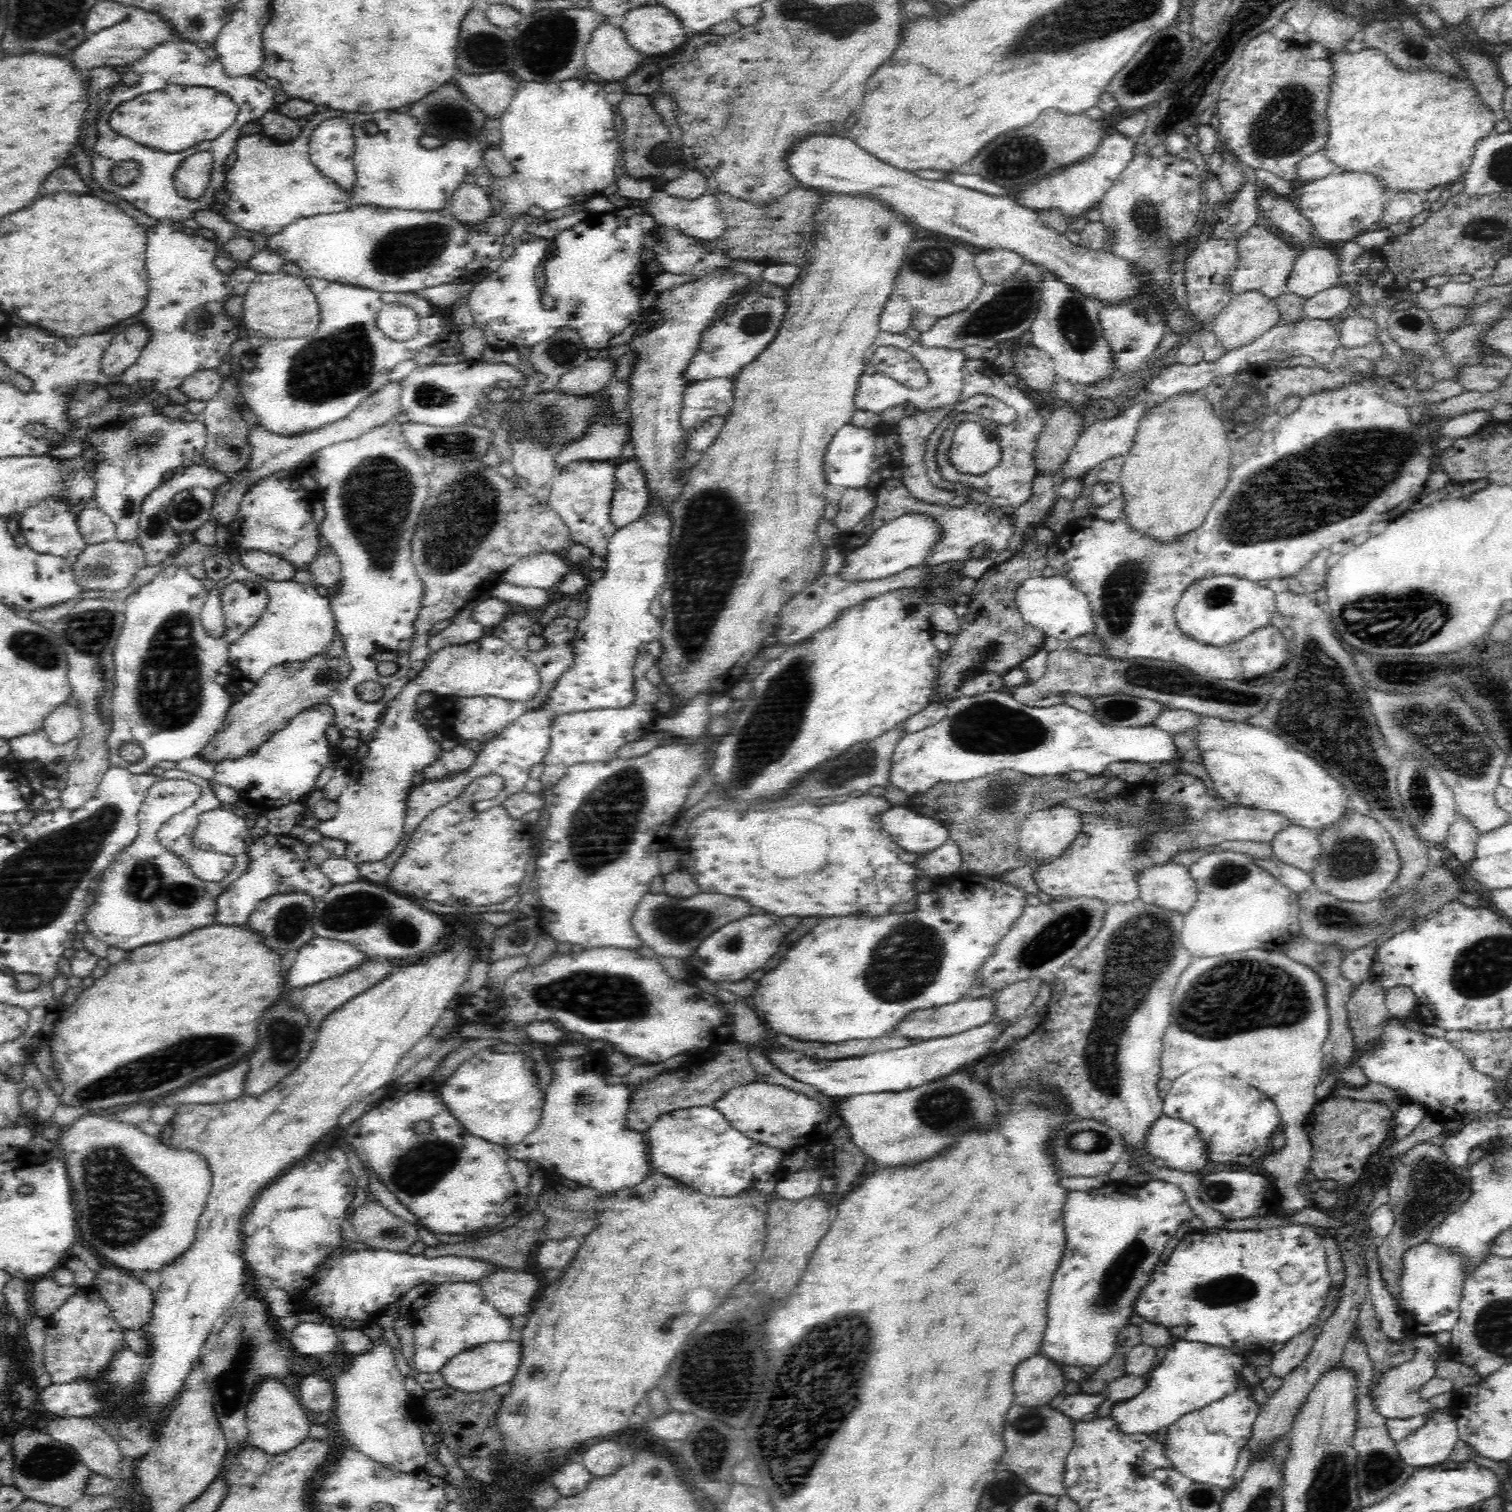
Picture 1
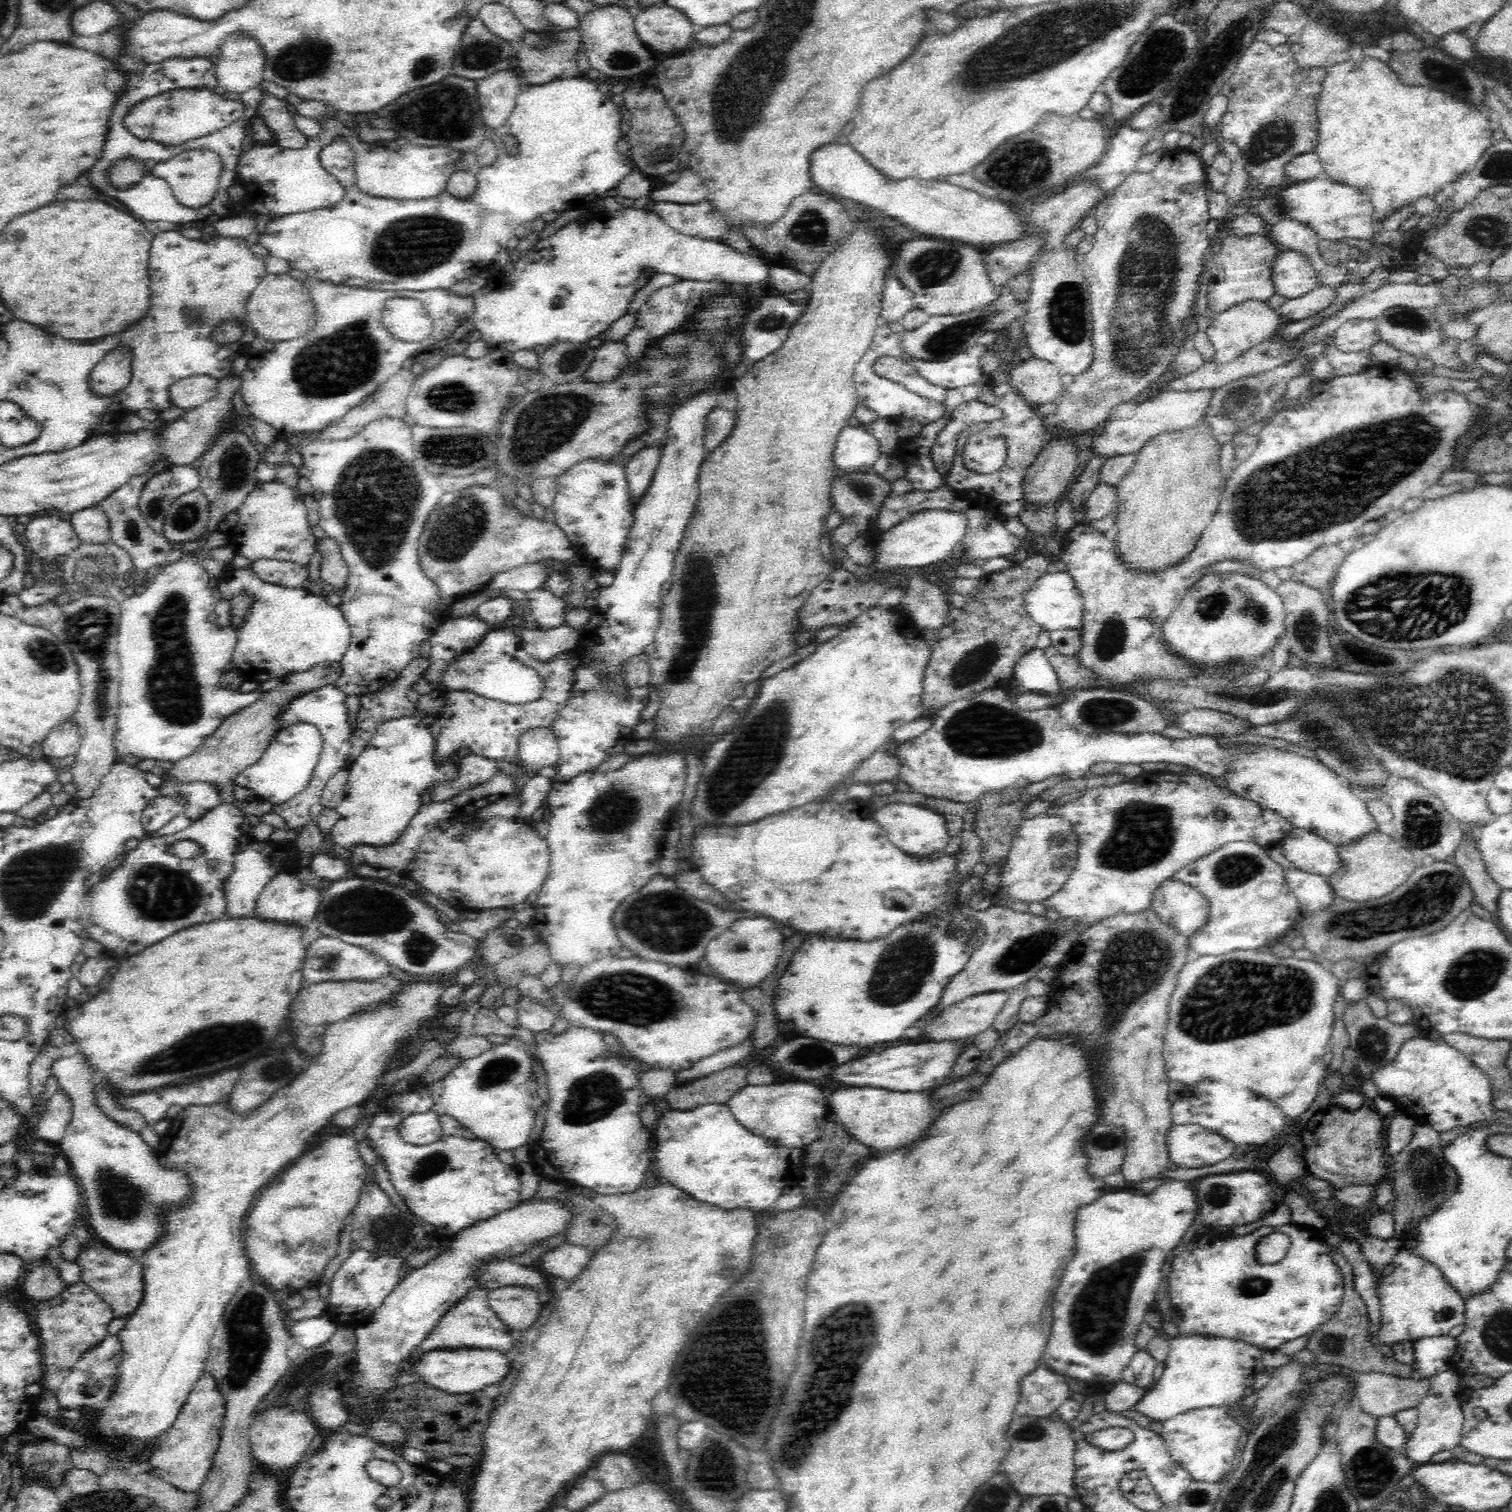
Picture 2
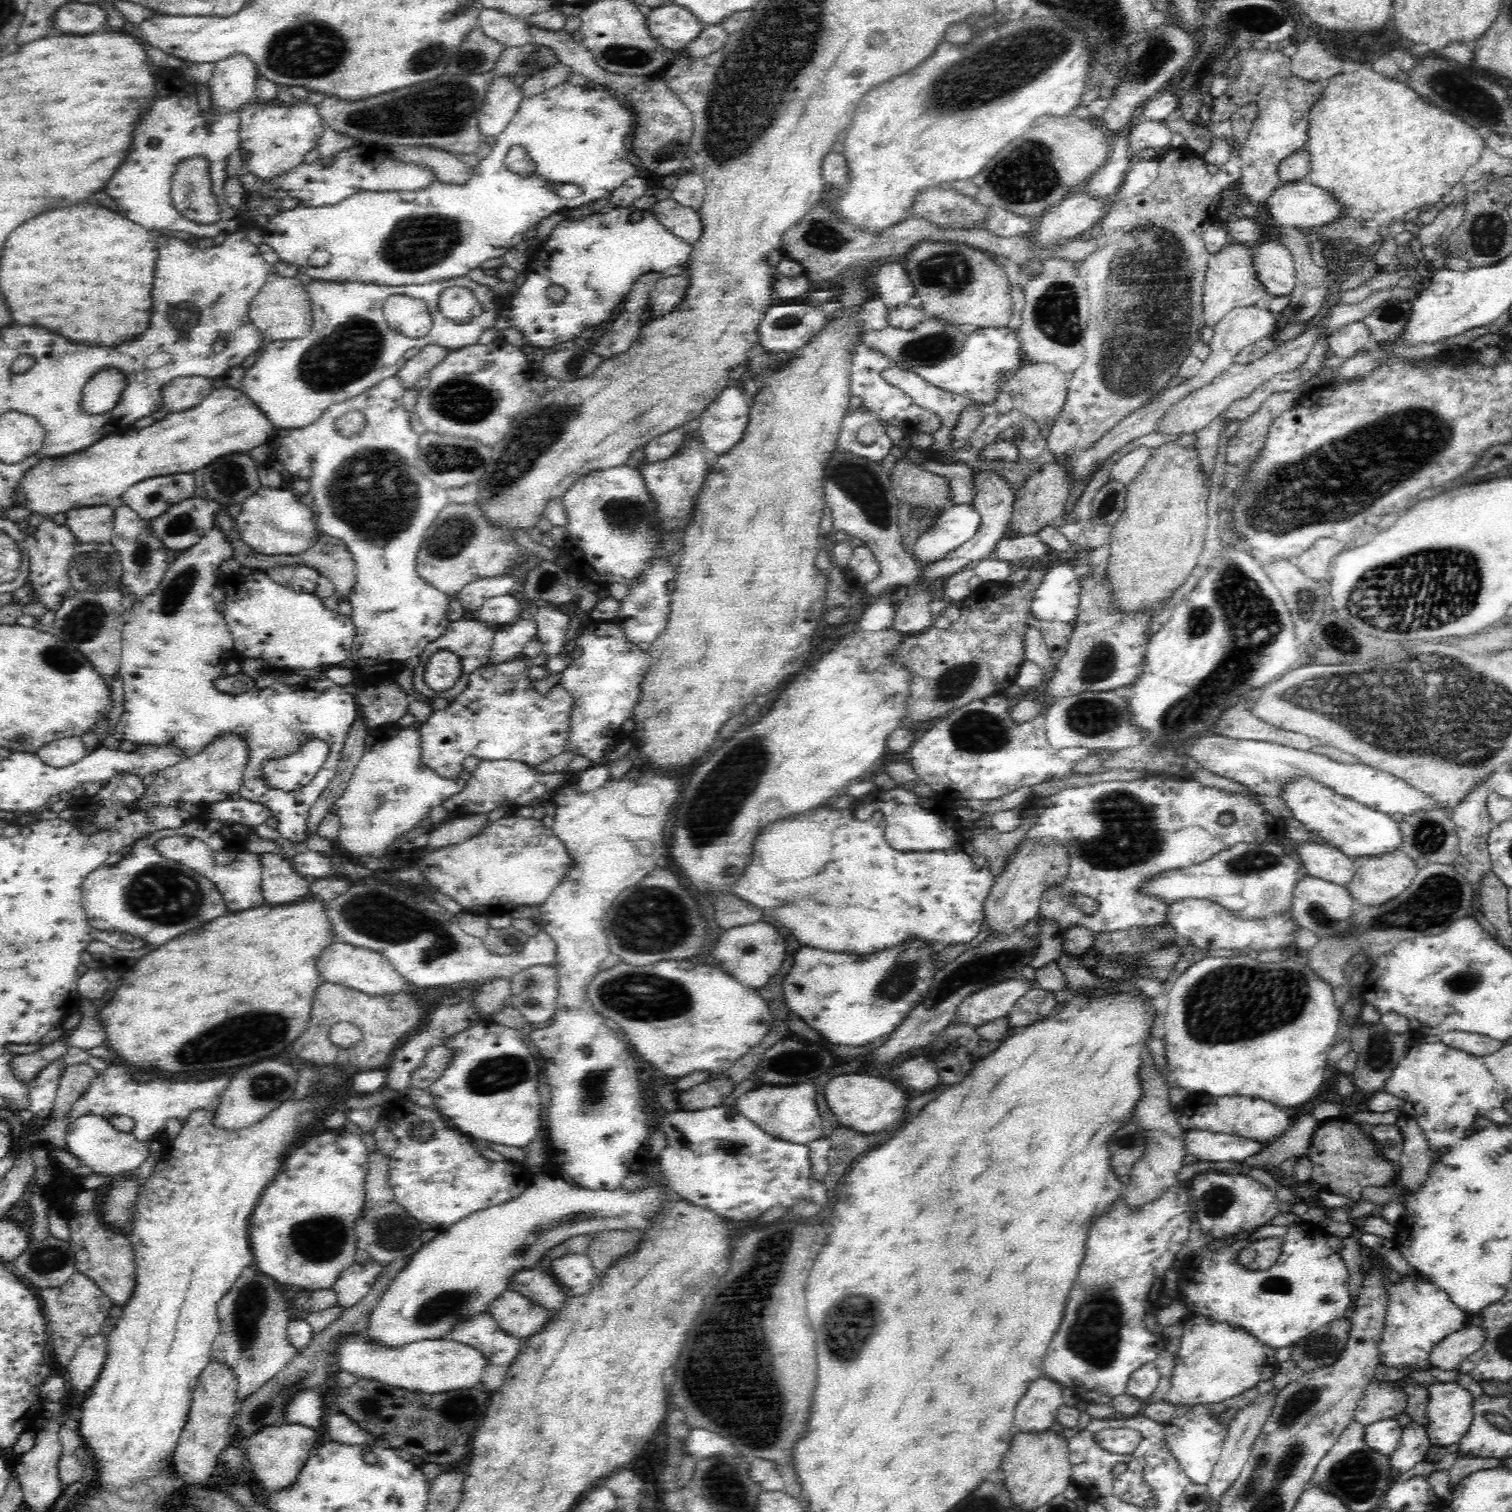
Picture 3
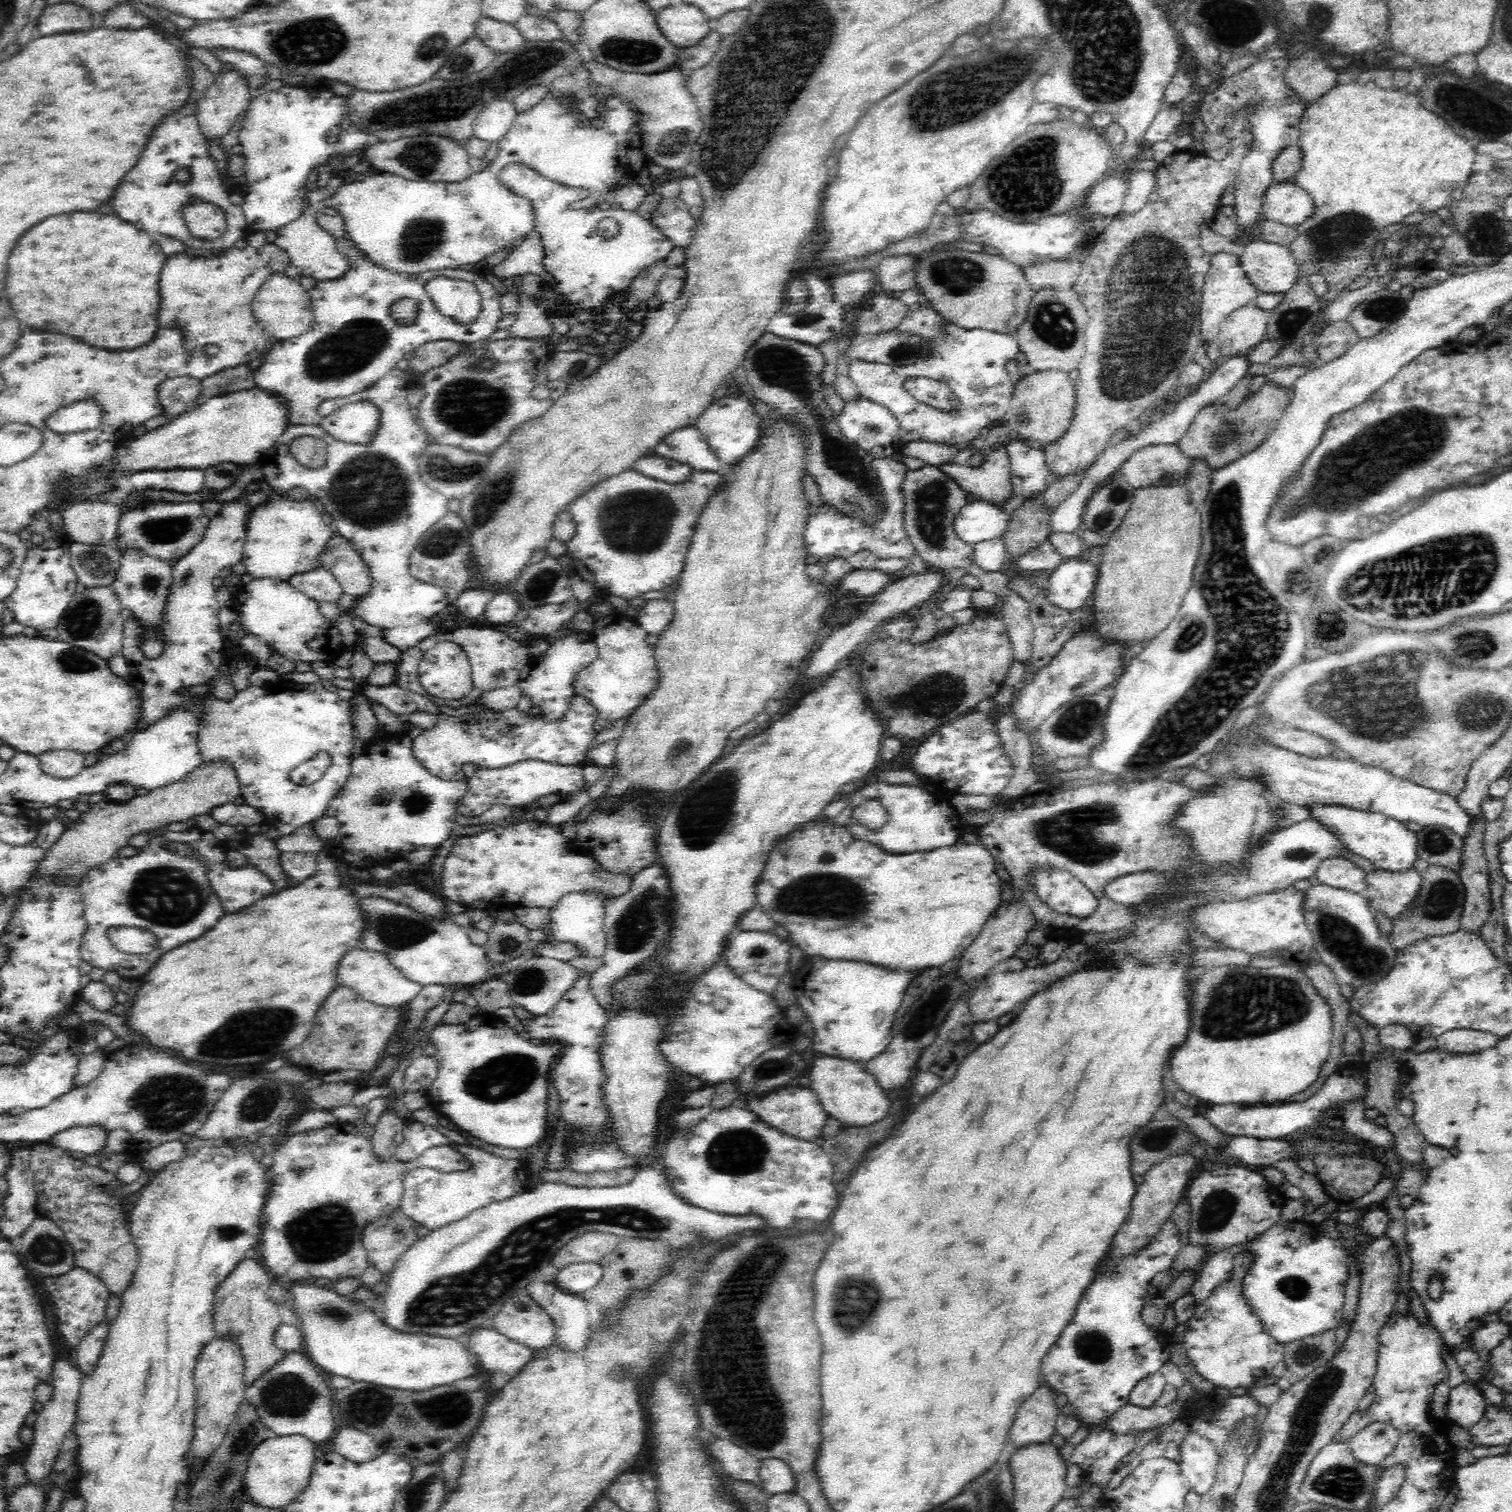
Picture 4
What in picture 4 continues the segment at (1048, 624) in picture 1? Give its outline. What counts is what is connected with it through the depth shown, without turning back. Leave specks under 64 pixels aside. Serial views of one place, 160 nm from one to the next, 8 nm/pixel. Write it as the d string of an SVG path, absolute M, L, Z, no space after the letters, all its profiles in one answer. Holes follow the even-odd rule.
M1065 560L1053 569L1046 599L1052 606L1077 615L1087 598L1095 590L1098 567L1086 561Z

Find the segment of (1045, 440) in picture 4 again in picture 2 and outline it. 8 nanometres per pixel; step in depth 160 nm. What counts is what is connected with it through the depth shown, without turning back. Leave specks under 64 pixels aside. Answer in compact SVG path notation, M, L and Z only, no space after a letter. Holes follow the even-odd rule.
M1043 358L1023 360L1008 374L1013 390L1022 395L1032 406L1056 402L1064 386L1059 367Z

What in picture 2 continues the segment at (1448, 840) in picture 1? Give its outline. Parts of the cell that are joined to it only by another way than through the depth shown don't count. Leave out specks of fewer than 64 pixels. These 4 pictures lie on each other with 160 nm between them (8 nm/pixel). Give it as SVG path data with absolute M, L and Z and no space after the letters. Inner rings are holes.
M1472 831L1463 833L1451 861L1460 867L1469 882L1473 900L1494 914L1501 888L1488 876L1482 853L1474 841L1476 835Z

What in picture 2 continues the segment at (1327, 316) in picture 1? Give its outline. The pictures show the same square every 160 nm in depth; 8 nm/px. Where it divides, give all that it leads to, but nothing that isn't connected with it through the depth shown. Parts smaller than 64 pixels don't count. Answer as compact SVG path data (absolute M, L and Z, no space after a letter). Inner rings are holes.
M1320 284L1316 290L1300 296L1300 298L1287 299L1286 304L1275 310L1286 321L1300 321L1310 316L1316 316L1318 312L1326 310L1328 306L1336 303L1338 292L1336 287Z

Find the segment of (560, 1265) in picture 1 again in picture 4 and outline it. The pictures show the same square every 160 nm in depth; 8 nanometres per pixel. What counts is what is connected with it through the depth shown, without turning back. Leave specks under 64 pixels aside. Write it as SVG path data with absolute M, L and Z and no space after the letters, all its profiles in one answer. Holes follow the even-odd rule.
M575 1262L559 1269L556 1283L567 1292L580 1294L598 1284L602 1271L597 1262Z

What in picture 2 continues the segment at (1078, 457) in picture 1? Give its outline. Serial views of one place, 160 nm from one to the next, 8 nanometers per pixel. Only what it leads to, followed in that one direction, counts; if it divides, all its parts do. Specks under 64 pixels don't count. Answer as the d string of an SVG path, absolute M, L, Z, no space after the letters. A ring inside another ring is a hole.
M1213 390L1163 391L1159 396L1137 404L1132 416L1110 418L1100 427L1101 433L1092 440L1090 450L1108 459L1122 454L1137 454L1154 435L1192 426L1198 417L1204 415L1212 393Z

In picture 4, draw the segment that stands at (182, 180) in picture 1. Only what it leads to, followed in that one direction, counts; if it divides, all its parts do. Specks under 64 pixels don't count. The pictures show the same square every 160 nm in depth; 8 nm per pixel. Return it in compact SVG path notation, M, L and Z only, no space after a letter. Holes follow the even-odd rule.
M198 197L190 199L182 206L181 215L184 217L190 234L198 238L215 239L226 232L224 210Z

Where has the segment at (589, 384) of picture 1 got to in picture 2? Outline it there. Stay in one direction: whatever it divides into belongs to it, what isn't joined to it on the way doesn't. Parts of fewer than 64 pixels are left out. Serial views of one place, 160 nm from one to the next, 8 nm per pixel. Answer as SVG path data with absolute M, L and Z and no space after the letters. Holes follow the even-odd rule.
M603 340L603 343L595 348L594 358L579 380L598 383L616 379L622 368L626 368L626 362L624 340Z

